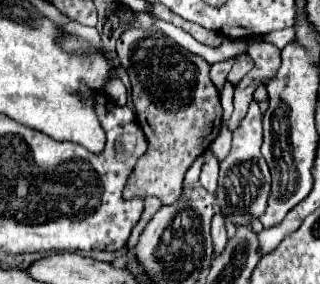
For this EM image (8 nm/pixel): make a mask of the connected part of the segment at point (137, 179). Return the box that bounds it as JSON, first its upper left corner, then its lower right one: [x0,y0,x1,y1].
[116,28,222,204]

